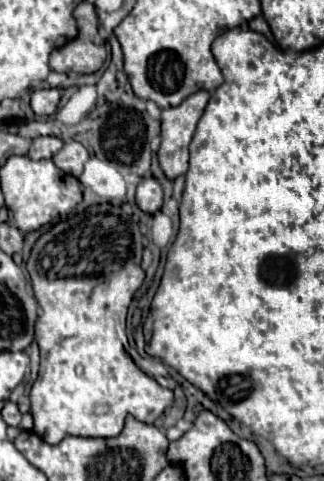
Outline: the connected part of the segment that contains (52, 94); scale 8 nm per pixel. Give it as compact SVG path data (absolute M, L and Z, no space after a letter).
M42 88L32 94L32 110L36 116L52 116L60 102L60 90Z

